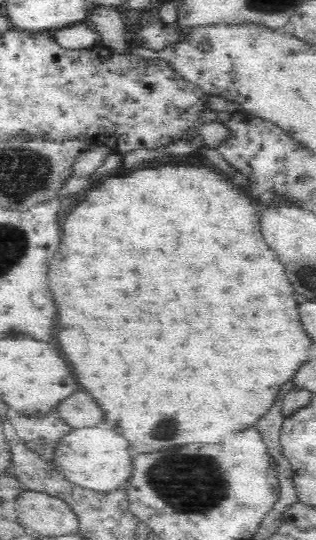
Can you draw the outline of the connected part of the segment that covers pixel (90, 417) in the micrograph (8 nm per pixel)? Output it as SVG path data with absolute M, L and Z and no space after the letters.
M75 392L75 396L63 400L56 411L73 428L97 426L103 420L103 410L87 392Z

